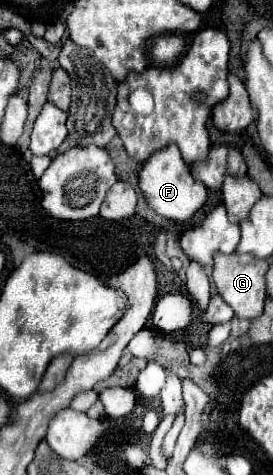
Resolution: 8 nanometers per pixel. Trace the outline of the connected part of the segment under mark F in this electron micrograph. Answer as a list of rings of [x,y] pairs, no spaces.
[[[167,145],[167,147],[155,151],[145,163],[141,163],[139,187],[143,191],[147,205],[155,213],[159,213],[171,221],[177,221],[177,223],[189,221],[207,201],[207,189],[203,187],[203,183],[193,179],[189,165],[181,157],[181,151],[173,145]]]

